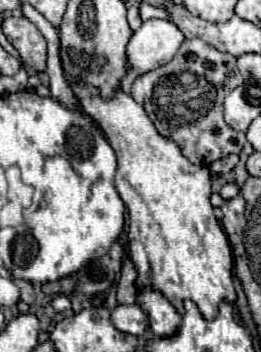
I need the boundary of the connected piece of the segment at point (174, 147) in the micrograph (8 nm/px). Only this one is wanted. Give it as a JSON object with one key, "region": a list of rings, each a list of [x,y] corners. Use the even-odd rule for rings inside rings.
{"region":[[[72,84],[72,92],[80,102],[80,108],[94,118],[100,128],[104,130],[110,146],[116,152],[118,158],[118,170],[116,170],[116,190],[120,198],[124,200],[128,214],[130,214],[130,230],[128,230],[128,242],[132,260],[138,270],[138,286],[152,286],[160,288],[164,296],[176,306],[178,312],[184,312],[182,302],[190,298],[200,308],[202,316],[206,320],[212,320],[218,316],[218,304],[220,300],[234,302],[236,292],[232,284],[232,248],[228,244],[228,238],[224,236],[220,222],[212,214],[210,206],[210,170],[208,166],[194,166],[190,164],[182,152],[180,146],[168,138],[162,136],[152,120],[148,118],[142,104],[138,104],[130,94],[122,92],[120,88],[114,92],[110,100],[102,100],[100,90],[92,84]]]}

